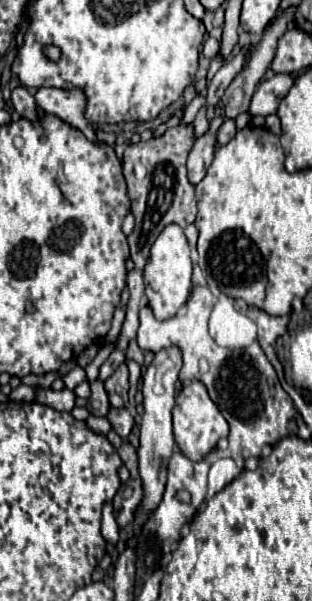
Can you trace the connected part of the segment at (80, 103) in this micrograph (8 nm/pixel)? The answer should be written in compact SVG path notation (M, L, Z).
M38 88L36 92L36 104L48 112L56 114L64 122L76 126L80 132L84 132L90 140L96 140L96 132L90 126L90 122L84 116L86 110L86 98L80 88L62 90L62 88Z

